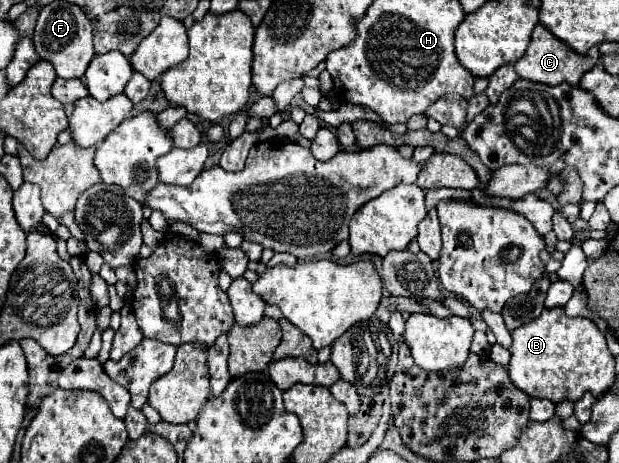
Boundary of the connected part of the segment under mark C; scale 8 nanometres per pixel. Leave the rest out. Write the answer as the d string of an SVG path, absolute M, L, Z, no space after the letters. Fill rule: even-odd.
M537 25L531 35L531 43L527 47L527 53L515 63L515 71L521 79L533 81L533 83L543 83L543 85L559 85L559 83L569 83L569 85L579 85L581 77L595 67L599 61L599 51L597 47L591 47L589 53L581 55L569 49L563 41L553 37L543 25Z

